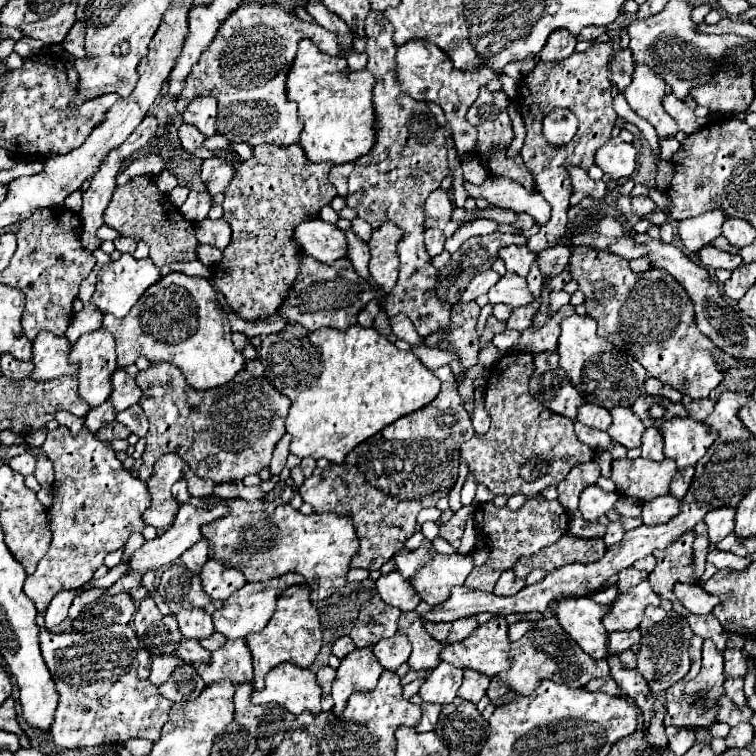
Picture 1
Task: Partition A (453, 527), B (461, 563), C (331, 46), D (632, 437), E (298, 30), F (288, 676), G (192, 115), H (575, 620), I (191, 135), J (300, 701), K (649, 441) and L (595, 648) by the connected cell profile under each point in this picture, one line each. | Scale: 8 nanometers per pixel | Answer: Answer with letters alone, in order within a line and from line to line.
A
B
C E
D
F J
G
H L
I
K

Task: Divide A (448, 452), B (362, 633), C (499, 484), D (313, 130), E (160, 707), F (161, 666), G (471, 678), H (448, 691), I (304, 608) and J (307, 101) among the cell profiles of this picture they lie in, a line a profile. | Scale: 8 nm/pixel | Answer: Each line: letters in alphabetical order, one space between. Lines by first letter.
A
B
C
D J
E
F
G
H
I

